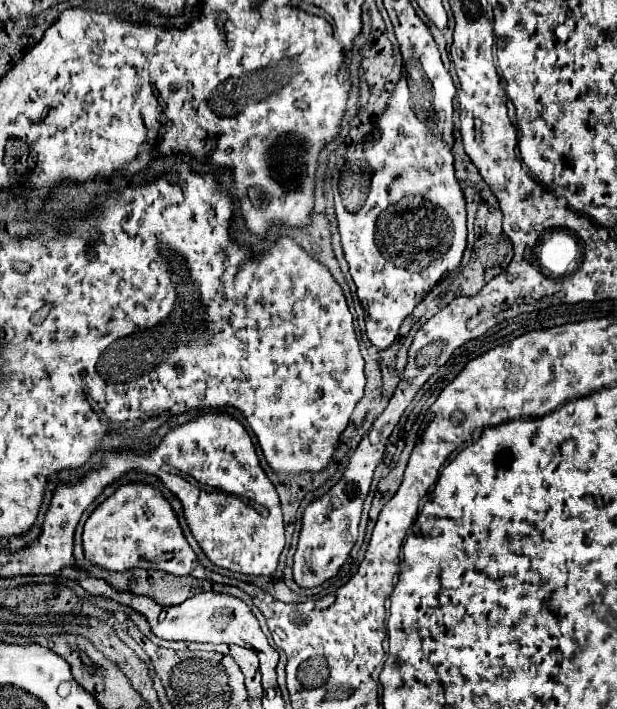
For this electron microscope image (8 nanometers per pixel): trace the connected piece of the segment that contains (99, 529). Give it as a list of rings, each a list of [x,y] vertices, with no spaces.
[[[126,484],[100,504],[84,524],[84,558],[102,570],[124,572],[132,568],[164,570],[172,576],[190,576],[198,566],[176,514],[168,500],[152,486]]]

